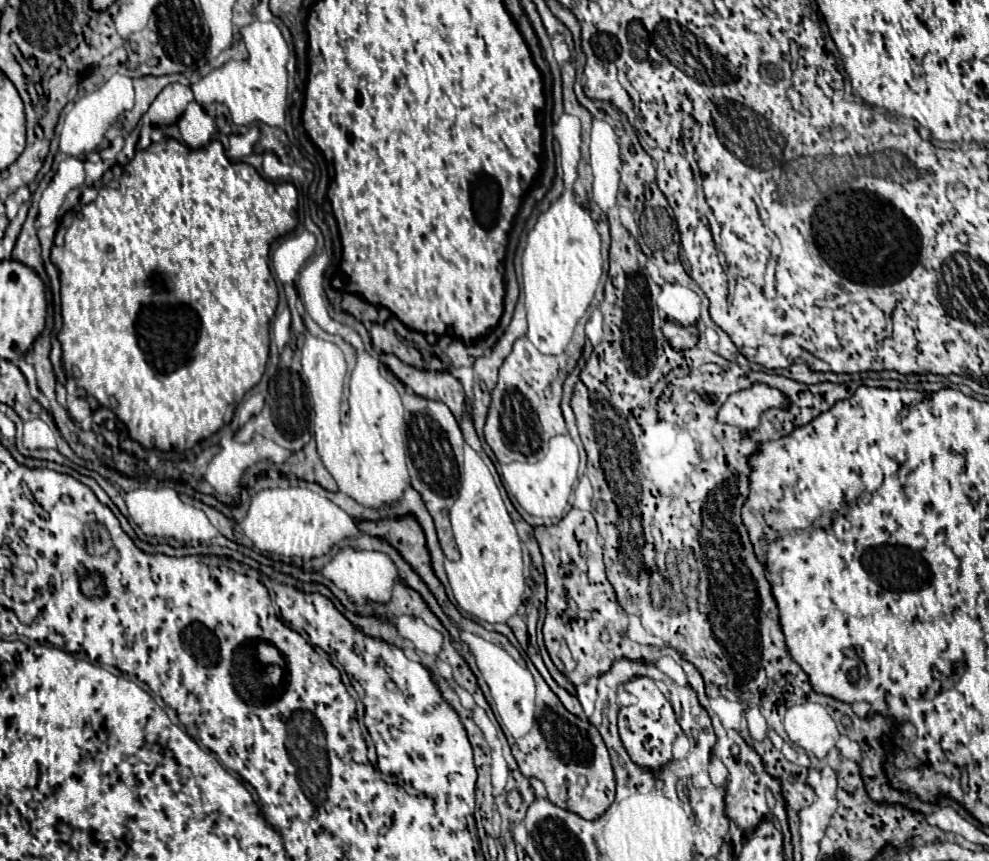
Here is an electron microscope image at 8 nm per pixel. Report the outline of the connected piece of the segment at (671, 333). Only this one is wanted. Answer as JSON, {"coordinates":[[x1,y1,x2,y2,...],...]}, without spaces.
{"coordinates":[[666,321,664,327,662,327,662,333,666,337,666,341,672,345,672,349,676,351,682,351,682,349,690,349,698,343,698,329,696,325,690,325,690,327,682,327,682,325,676,325,674,321]]}

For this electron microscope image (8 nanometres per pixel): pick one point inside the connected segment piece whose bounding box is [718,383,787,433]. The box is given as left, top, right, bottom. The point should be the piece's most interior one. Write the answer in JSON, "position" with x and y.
{"position":[743,409]}

